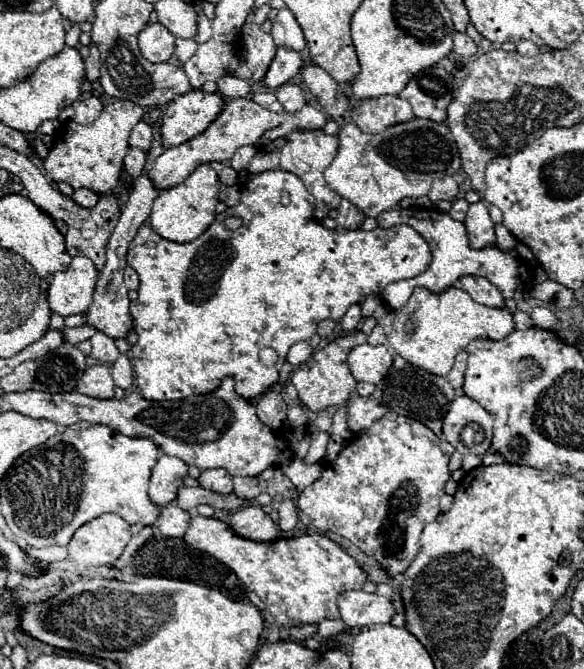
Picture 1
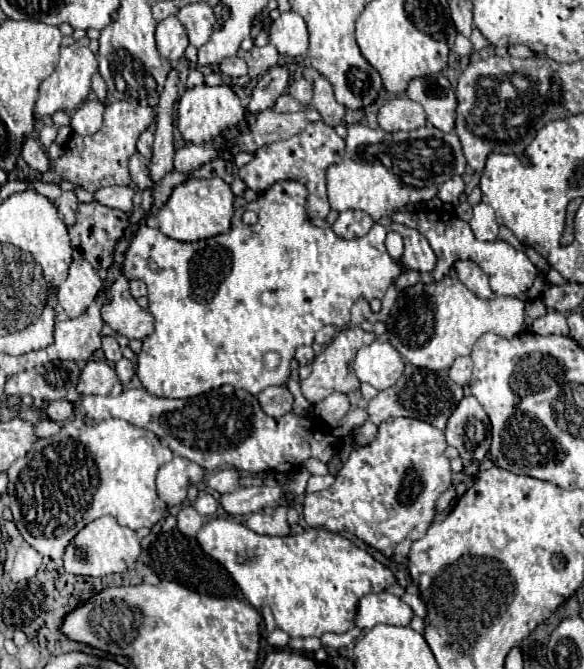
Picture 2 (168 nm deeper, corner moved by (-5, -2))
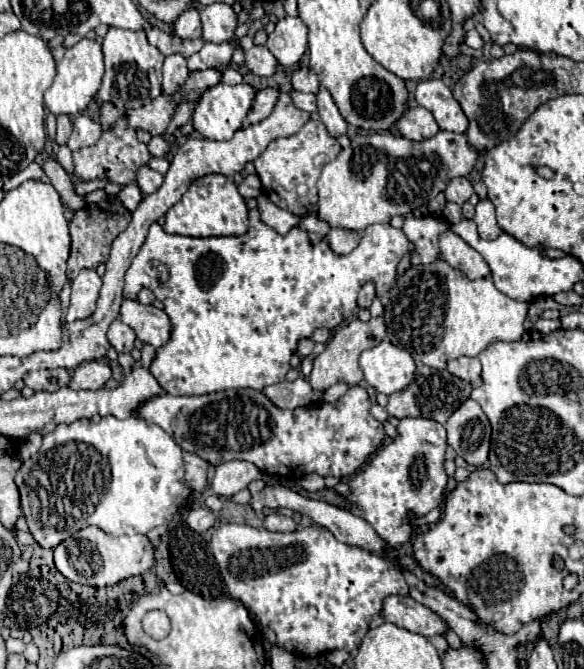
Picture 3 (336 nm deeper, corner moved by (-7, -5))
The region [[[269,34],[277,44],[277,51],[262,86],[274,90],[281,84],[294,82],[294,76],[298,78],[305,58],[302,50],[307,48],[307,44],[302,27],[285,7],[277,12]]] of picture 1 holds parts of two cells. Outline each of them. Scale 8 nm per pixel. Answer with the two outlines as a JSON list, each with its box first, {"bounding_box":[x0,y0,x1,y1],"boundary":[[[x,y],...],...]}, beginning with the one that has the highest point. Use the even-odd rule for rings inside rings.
[{"bounding_box":[269,7,307,54],"boundary":[[[284,7],[277,12],[269,34],[276,42],[277,47],[292,48],[301,54],[304,54],[302,50],[307,48],[304,31],[302,31],[302,27],[296,22],[294,14],[288,8]]]},{"bounding_box":[262,47,304,89],"boundary":[[[277,47],[276,55],[270,63],[266,77],[263,78],[262,86],[268,89],[279,88],[281,84],[294,82],[294,76],[298,78],[302,70],[304,54],[298,53],[288,47]]]}]

